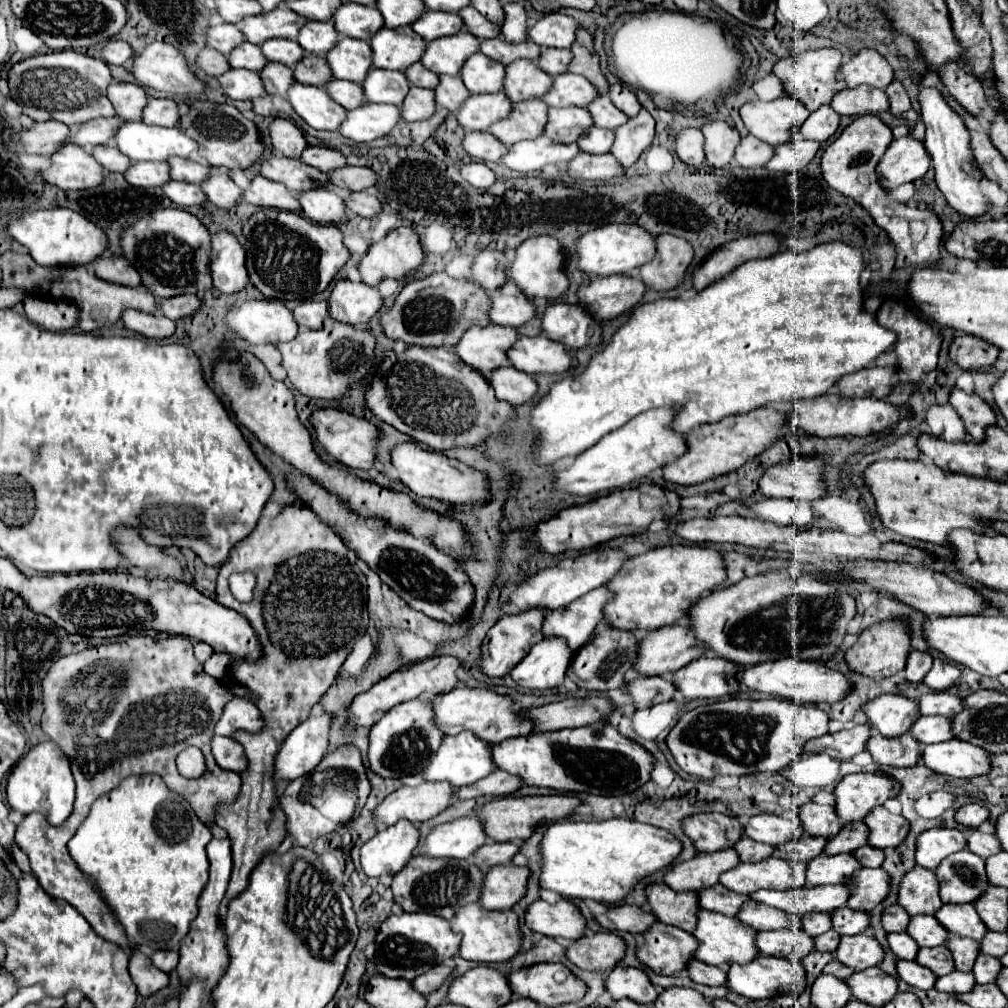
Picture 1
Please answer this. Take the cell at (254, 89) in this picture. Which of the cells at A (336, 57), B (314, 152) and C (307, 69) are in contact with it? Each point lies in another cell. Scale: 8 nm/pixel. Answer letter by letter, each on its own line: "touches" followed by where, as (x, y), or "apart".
A: apart
B: apart
C: apart

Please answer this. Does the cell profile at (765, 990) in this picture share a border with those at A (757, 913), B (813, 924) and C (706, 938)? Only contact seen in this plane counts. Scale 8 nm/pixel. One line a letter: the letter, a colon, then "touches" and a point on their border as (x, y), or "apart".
A: apart
B: apart
C: touches (743, 963)

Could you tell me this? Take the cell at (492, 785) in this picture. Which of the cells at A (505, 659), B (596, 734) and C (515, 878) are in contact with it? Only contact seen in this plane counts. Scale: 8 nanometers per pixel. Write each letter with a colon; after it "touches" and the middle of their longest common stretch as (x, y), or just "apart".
A: apart
B: touches (511, 773)
C: apart

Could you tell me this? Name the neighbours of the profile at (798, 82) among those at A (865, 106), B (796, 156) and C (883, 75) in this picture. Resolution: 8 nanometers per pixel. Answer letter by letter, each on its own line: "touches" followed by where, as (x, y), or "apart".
A: touches (836, 93)
B: apart
C: touches (841, 75)

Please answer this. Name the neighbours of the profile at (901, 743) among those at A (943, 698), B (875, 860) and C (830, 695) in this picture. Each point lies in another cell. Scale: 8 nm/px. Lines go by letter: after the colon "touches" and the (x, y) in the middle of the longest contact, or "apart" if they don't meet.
A: apart
B: apart
C: apart

